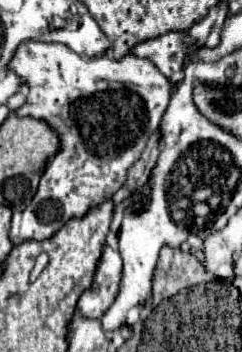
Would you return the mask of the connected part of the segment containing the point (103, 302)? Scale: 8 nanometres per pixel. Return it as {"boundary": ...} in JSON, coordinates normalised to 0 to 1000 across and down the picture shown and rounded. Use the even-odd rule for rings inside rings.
{"boundary":[[[434,696],[401,741],[401,764],[384,776],[384,804],[335,832],[318,855],[318,884],[351,906],[417,906],[417,895],[442,884],[459,849],[475,849],[475,827],[492,821],[500,759],[508,747],[492,713]]]}

